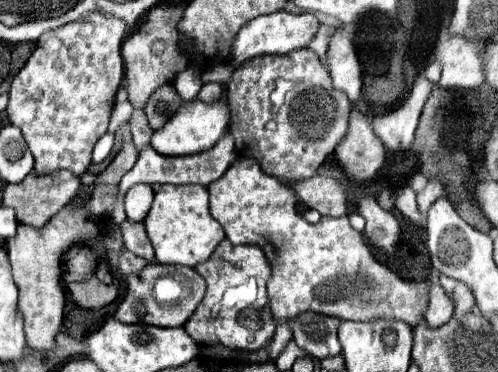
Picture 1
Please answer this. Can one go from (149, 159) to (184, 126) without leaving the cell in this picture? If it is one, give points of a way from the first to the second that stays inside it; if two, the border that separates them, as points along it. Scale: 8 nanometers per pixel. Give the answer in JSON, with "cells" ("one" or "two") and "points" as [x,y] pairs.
{"cells":"two","points":[[151,143],[151,147],[164,156],[185,156],[210,150],[228,132]]}

